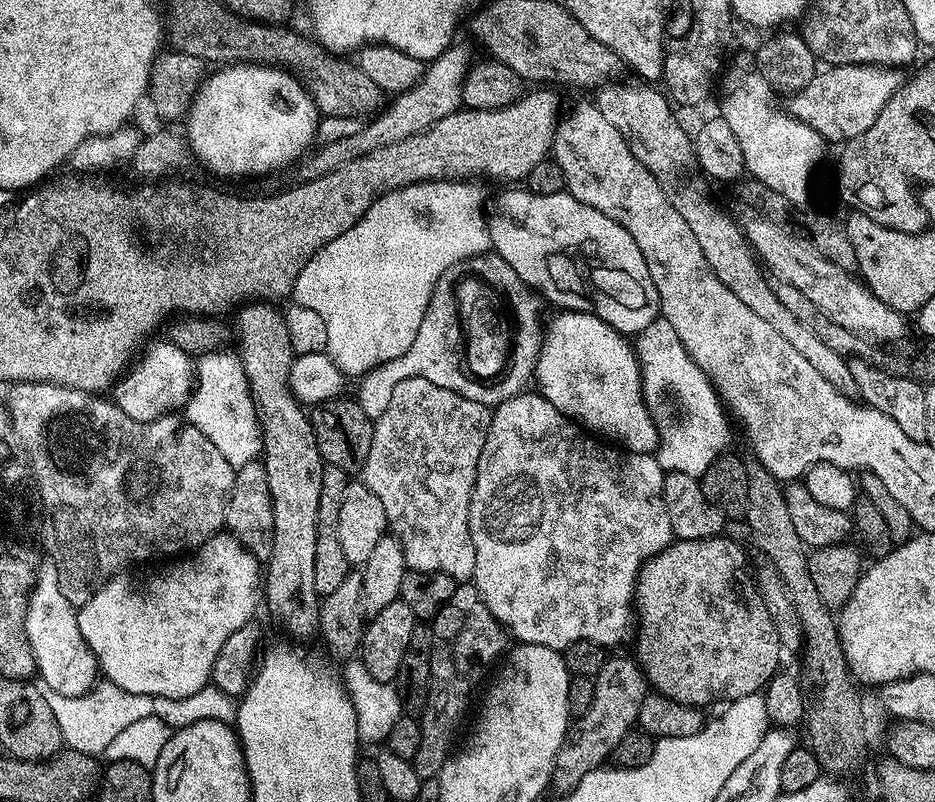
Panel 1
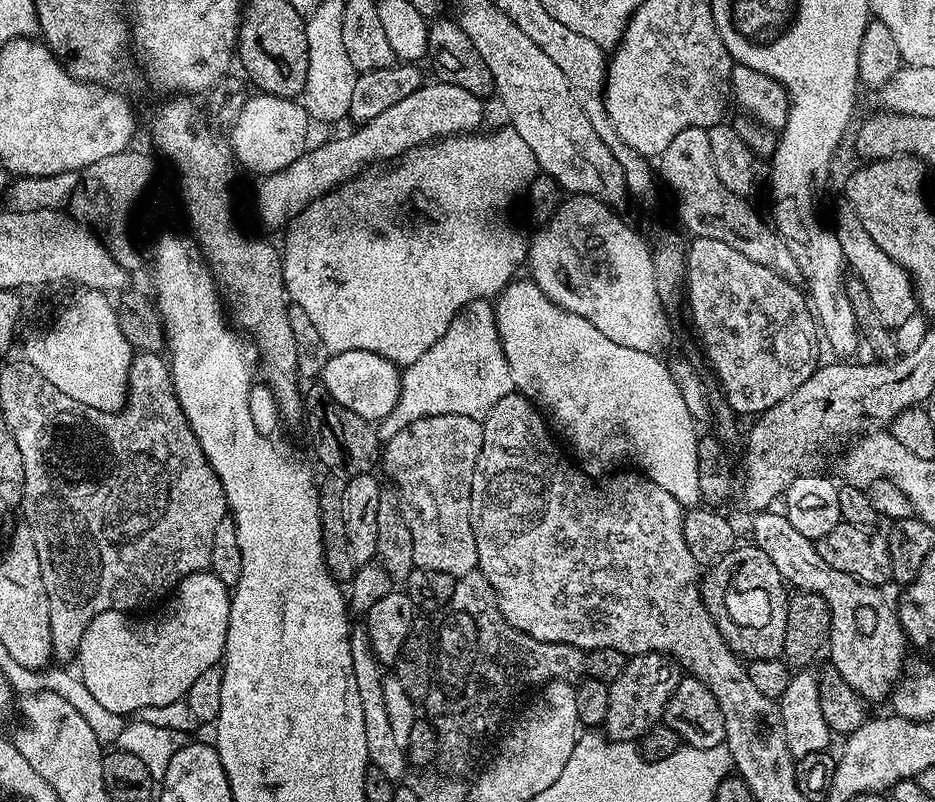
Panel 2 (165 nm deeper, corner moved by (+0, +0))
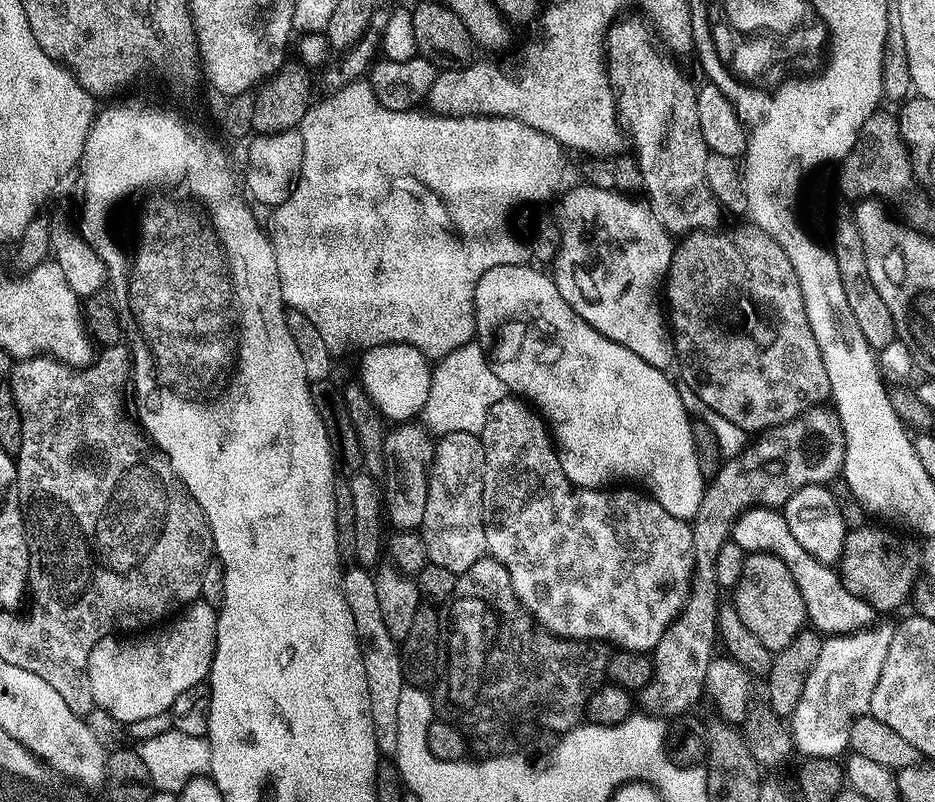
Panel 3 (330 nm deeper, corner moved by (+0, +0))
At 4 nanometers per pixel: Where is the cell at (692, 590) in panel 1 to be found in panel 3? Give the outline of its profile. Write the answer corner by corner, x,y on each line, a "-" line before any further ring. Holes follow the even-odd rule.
754,552
744,557
742,578
734,589
734,603
742,622
750,626
755,636
766,645
768,651
781,652
808,624
806,602
802,600
802,590
790,578
786,562
782,562
769,552

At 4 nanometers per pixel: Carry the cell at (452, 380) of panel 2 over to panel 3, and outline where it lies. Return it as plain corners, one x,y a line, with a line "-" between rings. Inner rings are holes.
473,342
462,346
464,352
454,350
435,361
430,382
430,398
422,413
422,423
429,432
437,437
446,434
479,433
486,426
486,414
494,402
505,399
506,389
503,382
490,370
488,353

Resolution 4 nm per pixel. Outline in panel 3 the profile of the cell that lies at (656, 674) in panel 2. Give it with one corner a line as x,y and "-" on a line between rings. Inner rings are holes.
817,406
809,412
804,412
798,418
780,424
777,428
770,428
759,437
756,445
751,445
749,454
739,458
727,459
721,463
720,468
705,483
702,502
698,502
698,514
691,518
692,526
692,585
688,588
688,597
682,610
672,619
672,625
665,630
662,638
658,638
654,649
654,663
652,680
638,692
638,700
644,703
643,711
648,714
660,716
679,717
687,713
700,696
705,695
706,670
710,670
710,662
718,648
716,635
716,619
722,603
722,589
716,577
715,562
718,550
722,550
725,540
732,535
732,524
748,508
774,508
779,509
798,490
808,484
827,485
841,475
844,467
844,432
840,428
840,420
835,411
827,407

